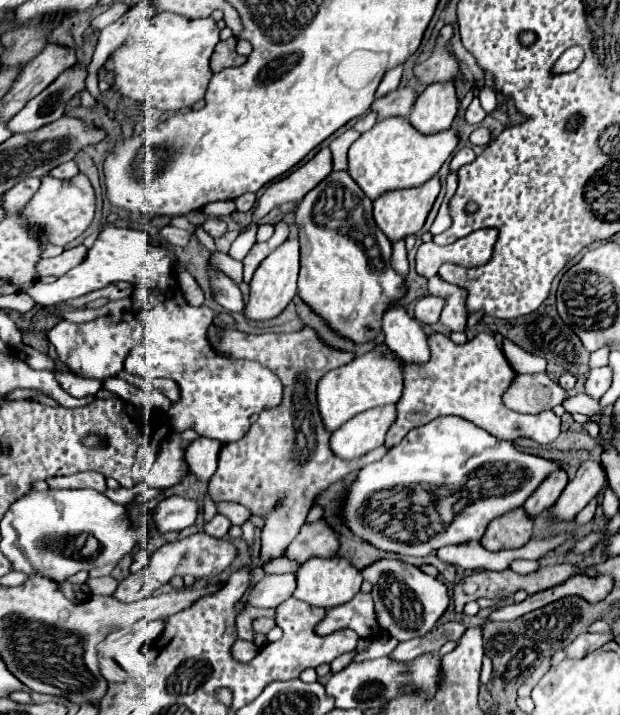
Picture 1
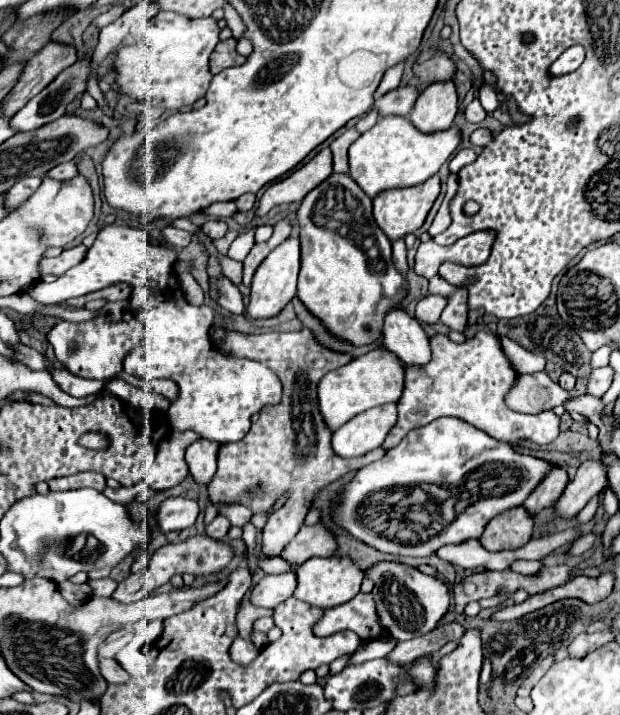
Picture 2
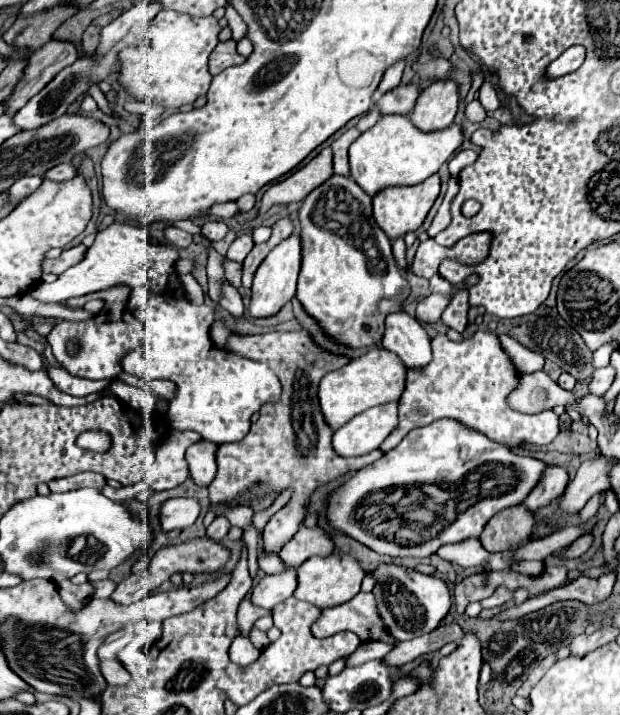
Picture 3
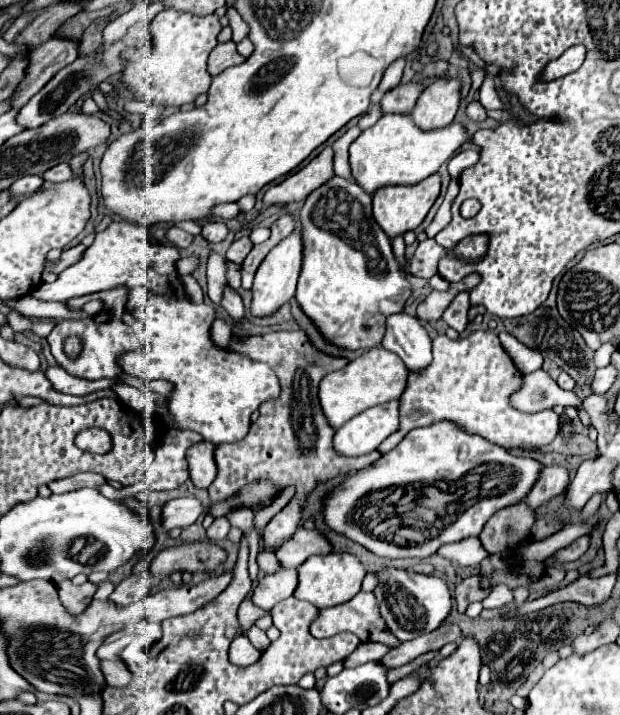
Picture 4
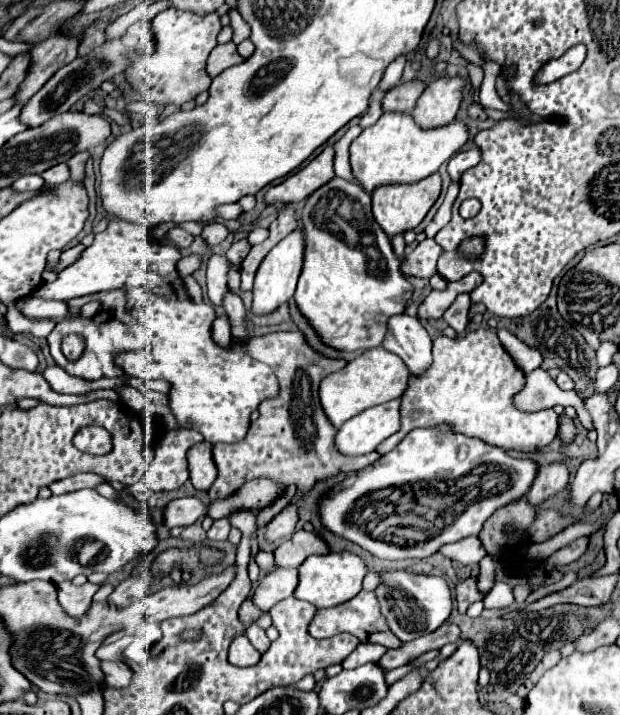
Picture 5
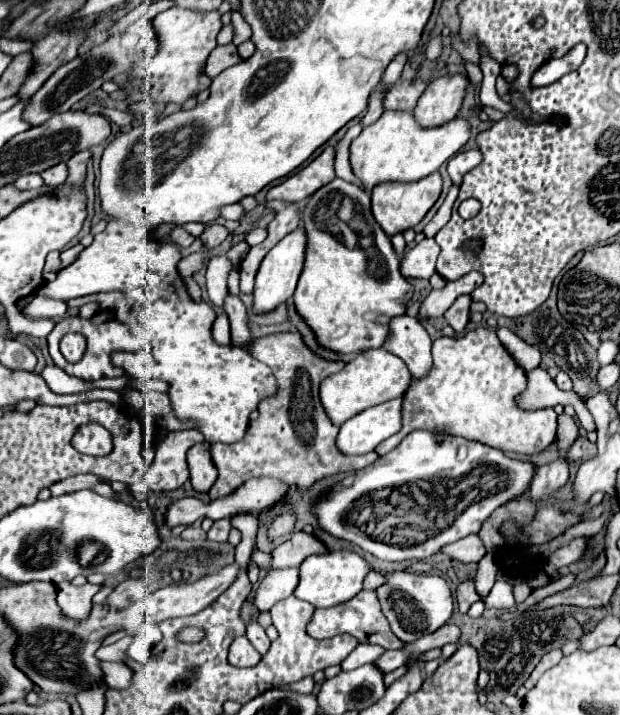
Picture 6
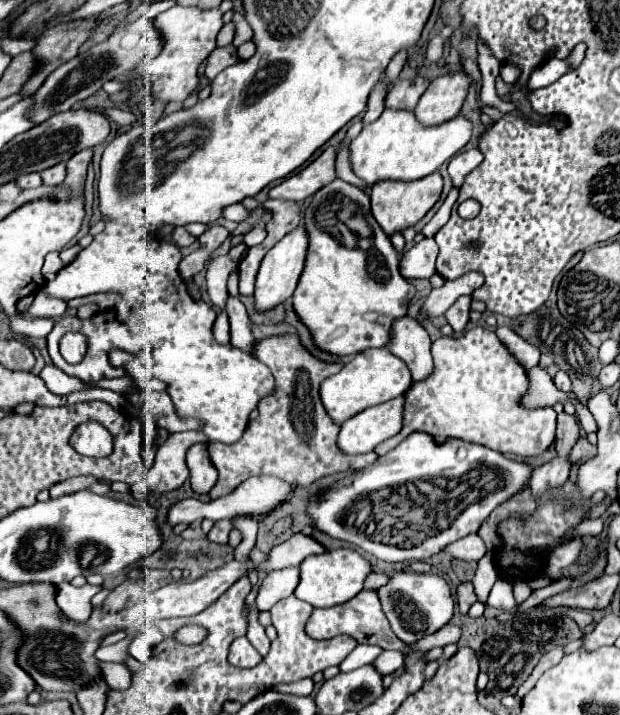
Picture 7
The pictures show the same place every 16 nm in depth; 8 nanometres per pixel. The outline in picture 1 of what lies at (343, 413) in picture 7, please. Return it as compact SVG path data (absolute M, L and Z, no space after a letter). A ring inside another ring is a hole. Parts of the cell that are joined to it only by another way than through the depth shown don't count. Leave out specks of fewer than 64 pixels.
M368 352L364 356L354 358L350 364L330 370L320 382L318 382L318 408L324 426L334 432L344 422L354 418L356 414L384 406L384 404L396 404L402 396L402 364L396 360L394 354L382 354L382 352Z

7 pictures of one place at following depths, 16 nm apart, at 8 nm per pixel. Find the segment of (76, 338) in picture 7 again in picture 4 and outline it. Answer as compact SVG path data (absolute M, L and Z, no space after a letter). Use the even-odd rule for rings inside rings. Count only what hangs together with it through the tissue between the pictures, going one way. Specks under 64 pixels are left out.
M70 336L66 342L64 342L64 354L68 354L68 358L76 358L78 354L82 352L82 342L76 338L76 336Z

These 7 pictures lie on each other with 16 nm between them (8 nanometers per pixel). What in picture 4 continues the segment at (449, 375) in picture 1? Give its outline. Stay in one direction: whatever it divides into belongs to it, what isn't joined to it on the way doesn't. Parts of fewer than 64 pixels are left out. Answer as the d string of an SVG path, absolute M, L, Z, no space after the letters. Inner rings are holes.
M476 330L458 340L440 334L432 342L432 354L434 360L428 370L408 376L408 386L400 398L400 428L378 446L382 454L390 452L410 430L442 420L506 450L540 448L558 435L560 417L552 409L524 414L510 406L510 396L522 386L522 372L504 352L494 330Z

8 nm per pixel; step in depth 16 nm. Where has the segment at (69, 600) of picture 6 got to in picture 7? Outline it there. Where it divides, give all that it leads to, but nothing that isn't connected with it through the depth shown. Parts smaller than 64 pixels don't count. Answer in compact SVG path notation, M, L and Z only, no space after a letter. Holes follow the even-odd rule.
M62 582L58 586L58 596L56 596L56 604L60 606L60 610L74 622L84 622L88 620L88 616L92 614L92 606L90 606L90 598L94 594L100 592L100 586L72 586L70 582Z

